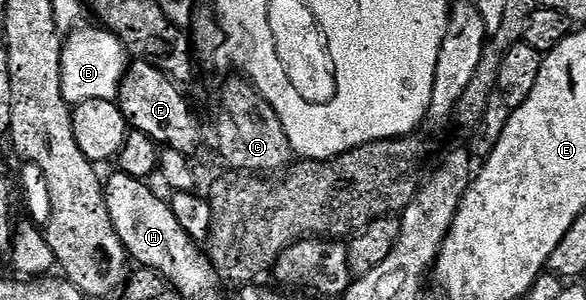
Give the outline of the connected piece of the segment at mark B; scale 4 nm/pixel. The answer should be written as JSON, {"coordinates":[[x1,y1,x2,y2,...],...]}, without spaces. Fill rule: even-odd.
{"coordinates":[[100,26,95,27,95,32,82,27,75,27,62,45,62,93,66,103,73,106,93,100,117,101,128,67,126,47,120,38]]}

